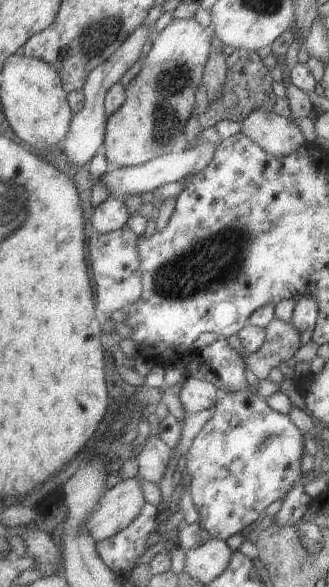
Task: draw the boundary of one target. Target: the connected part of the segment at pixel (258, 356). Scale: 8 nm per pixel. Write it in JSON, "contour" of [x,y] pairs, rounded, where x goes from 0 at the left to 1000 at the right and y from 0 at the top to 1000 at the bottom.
{"contour":[[[830,542],[802,562],[805,576],[793,591],[739,606],[748,630],[787,649],[815,646],[824,627],[842,625],[854,615],[881,613],[915,589],[909,569],[881,549]]]}

